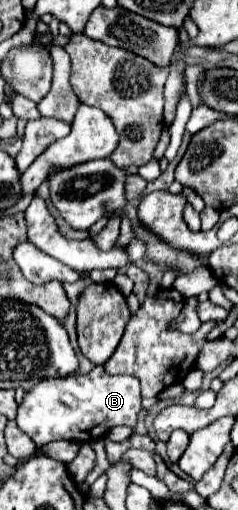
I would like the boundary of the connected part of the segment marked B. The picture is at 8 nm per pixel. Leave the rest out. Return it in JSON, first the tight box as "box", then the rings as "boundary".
{"box":[17,366,141,446],"boundary":[[[95,366],[87,376],[69,376],[67,380],[41,380],[33,386],[29,394],[25,394],[23,404],[17,412],[17,426],[31,436],[37,446],[43,446],[51,440],[73,440],[85,442],[91,440],[91,430],[95,428],[95,440],[105,438],[105,434],[115,426],[135,428],[141,412],[141,390],[139,380],[135,376],[109,376],[103,366]]]}

